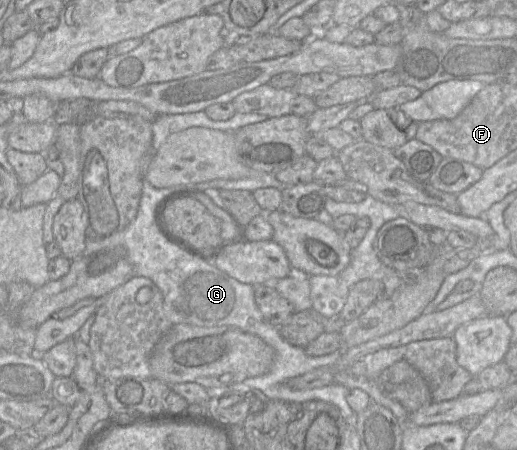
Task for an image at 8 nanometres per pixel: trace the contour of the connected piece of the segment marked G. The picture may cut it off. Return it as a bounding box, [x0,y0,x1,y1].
[83,173,409,427]

